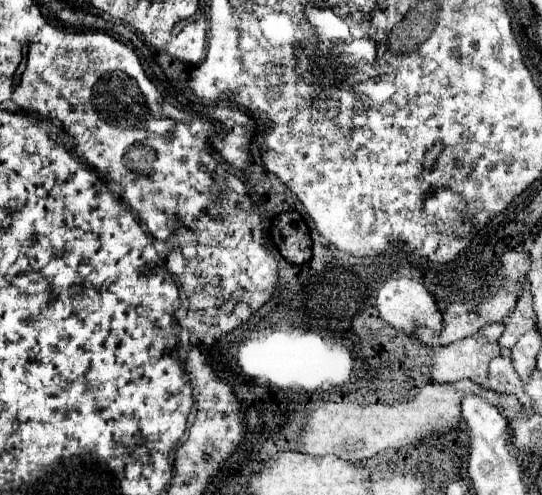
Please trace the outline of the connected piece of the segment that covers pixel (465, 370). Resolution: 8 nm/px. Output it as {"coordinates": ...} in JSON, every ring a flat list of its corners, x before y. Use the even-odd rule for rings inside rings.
{"coordinates":[[494,324,494,326,482,328,480,332,468,336,464,340,458,340,454,344,440,346,440,348,428,348,432,382,456,382,462,378,470,378,478,384,486,384,488,382,488,364,492,358,500,356,498,338,500,338,502,330,504,330,502,324]]}

